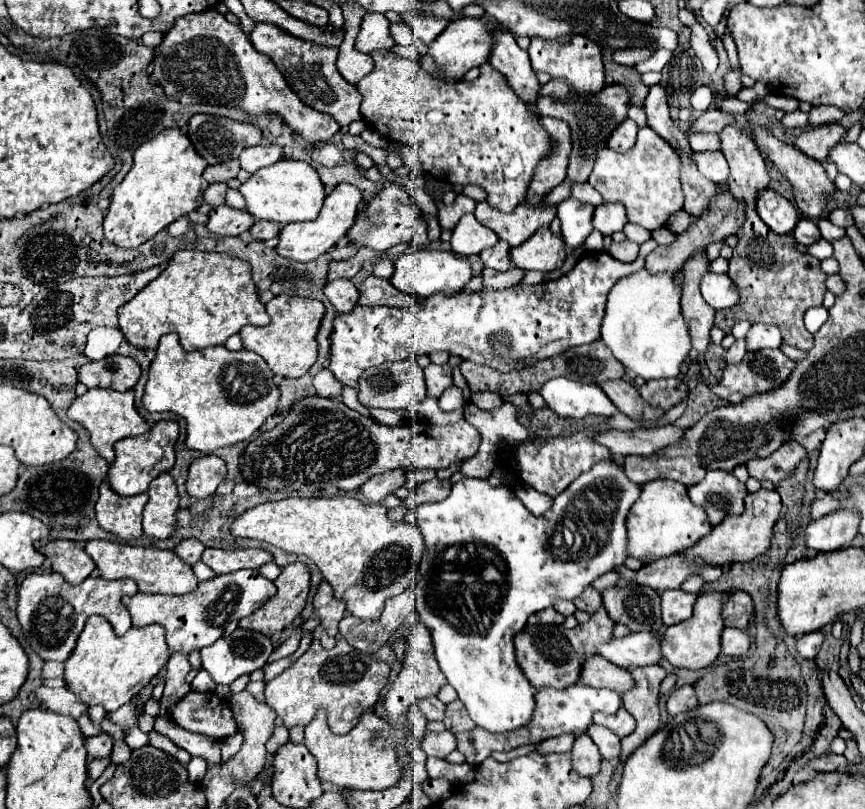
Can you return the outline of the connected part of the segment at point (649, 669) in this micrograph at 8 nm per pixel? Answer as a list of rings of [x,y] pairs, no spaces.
[[[640,666],[630,668],[628,672],[632,674],[632,680],[636,684],[628,692],[624,692],[622,704],[634,716],[636,730],[622,740],[620,762],[624,762],[648,736],[652,736],[658,730],[660,726],[658,690],[668,674],[662,666]]]

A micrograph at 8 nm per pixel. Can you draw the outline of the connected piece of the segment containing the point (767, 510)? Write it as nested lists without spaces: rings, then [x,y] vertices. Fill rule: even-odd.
[[[758,490],[754,494],[746,496],[746,508],[744,514],[740,516],[728,516],[724,518],[724,522],[720,522],[718,526],[714,526],[712,534],[700,538],[700,542],[696,542],[694,546],[682,550],[680,554],[684,558],[700,558],[702,562],[708,562],[710,566],[724,566],[730,562],[746,562],[752,560],[760,554],[764,554],[770,546],[770,538],[772,538],[772,526],[776,522],[780,514],[780,496],[776,490]]]

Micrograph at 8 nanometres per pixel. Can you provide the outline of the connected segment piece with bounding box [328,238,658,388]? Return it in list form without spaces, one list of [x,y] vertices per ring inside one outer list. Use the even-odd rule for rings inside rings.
[[[648,240],[640,246],[640,256],[636,262],[624,264],[616,258],[612,258],[608,252],[586,252],[576,262],[576,266],[560,276],[558,280],[536,284],[536,286],[512,286],[508,290],[480,290],[466,294],[464,290],[448,296],[448,298],[428,298],[416,302],[412,308],[398,310],[388,306],[356,306],[352,312],[336,314],[334,316],[334,332],[330,336],[330,366],[328,370],[334,374],[334,378],[348,386],[358,386],[360,374],[370,368],[378,366],[388,360],[404,360],[416,354],[430,354],[434,350],[444,350],[448,354],[462,356],[464,360],[480,362],[486,366],[492,366],[500,372],[508,372],[520,366],[530,366],[536,360],[544,360],[550,356],[556,356],[564,352],[566,348],[590,344],[596,338],[600,338],[600,324],[604,318],[606,308],[606,296],[614,288],[614,284],[620,278],[632,276],[636,270],[644,268],[646,256],[656,250],[656,240]]]

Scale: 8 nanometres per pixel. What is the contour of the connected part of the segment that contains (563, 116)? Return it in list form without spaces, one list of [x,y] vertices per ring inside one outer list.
[[[612,84],[612,86],[604,86],[604,90],[600,94],[596,94],[596,98],[586,98],[586,100],[574,100],[568,96],[568,102],[560,102],[552,96],[542,96],[536,102],[536,108],[540,112],[540,116],[556,116],[564,122],[568,122],[570,130],[572,130],[572,154],[570,154],[570,164],[568,164],[568,178],[550,194],[544,196],[544,200],[540,202],[542,208],[546,206],[554,206],[558,202],[562,202],[564,198],[570,196],[570,184],[572,182],[586,182],[594,160],[596,160],[596,152],[598,148],[606,146],[608,134],[614,130],[614,126],[618,126],[622,122],[622,118],[626,118],[626,108],[630,102],[630,94],[624,86],[620,84]]]

